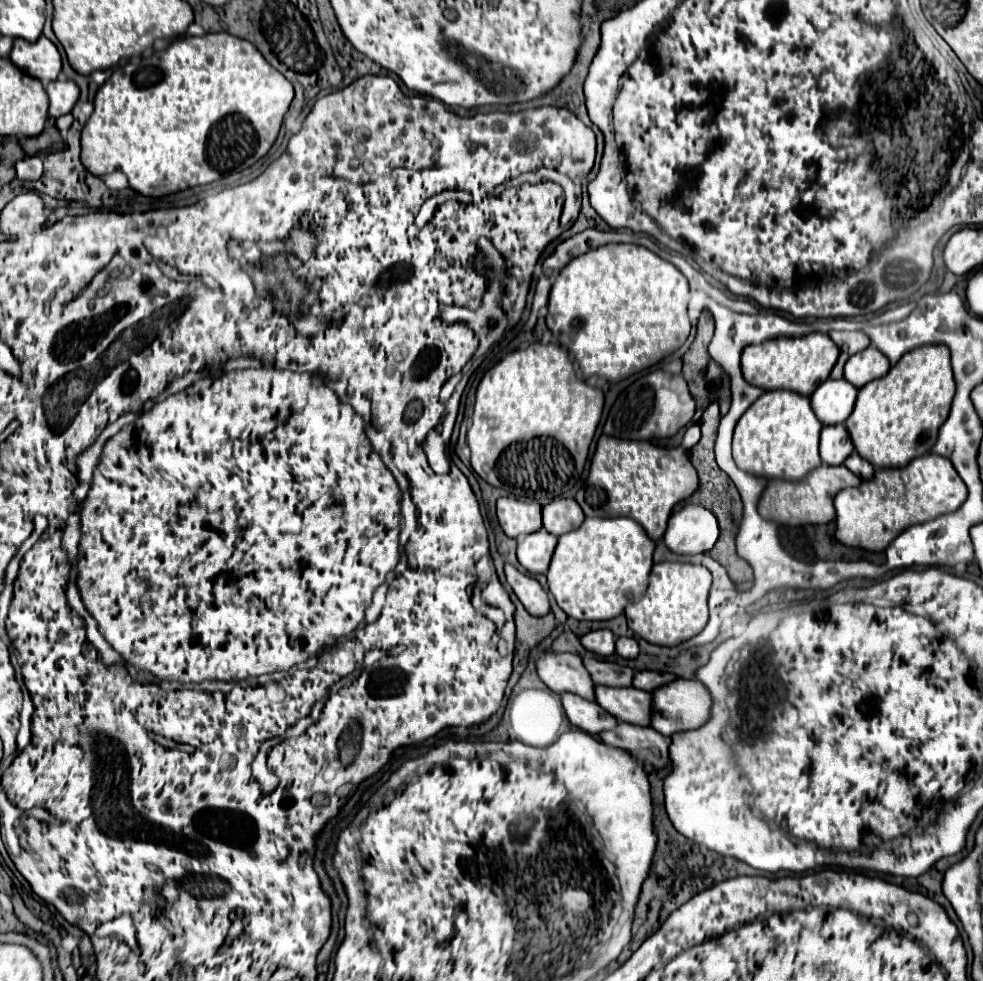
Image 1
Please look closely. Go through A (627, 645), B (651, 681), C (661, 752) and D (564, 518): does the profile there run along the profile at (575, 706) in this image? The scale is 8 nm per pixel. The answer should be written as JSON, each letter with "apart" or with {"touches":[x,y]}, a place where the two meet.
{"A":"apart","B":"apart","C":{"touches":[608,729]},"D":"apart"}

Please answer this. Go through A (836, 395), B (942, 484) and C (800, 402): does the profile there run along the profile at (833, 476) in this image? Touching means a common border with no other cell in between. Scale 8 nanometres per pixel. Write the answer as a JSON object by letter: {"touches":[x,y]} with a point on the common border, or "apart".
{"A":"apart","B":{"touches":[837,493]},"C":{"touches":[796,479]}}

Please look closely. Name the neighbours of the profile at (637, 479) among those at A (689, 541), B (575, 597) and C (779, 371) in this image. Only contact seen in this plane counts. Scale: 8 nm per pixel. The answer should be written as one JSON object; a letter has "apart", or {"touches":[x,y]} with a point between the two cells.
{"A":{"touches":[670,515]},"B":{"touches":[635,521]},"C":"apart"}

